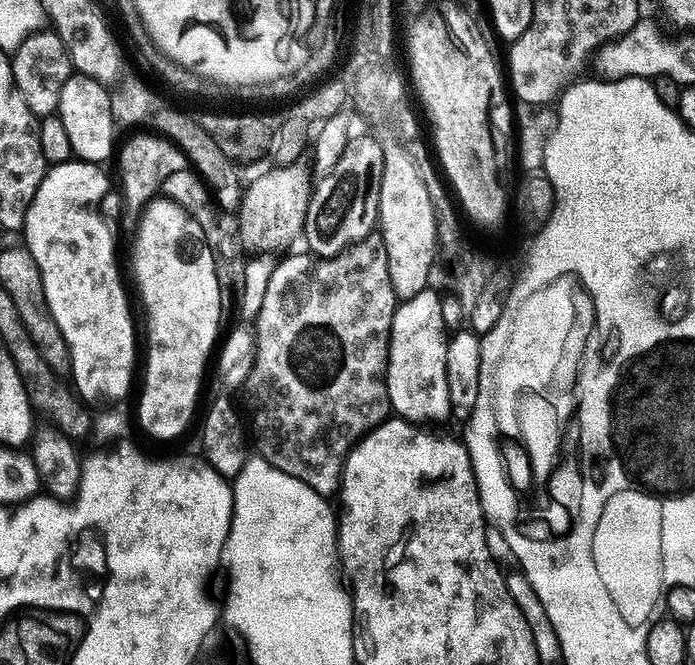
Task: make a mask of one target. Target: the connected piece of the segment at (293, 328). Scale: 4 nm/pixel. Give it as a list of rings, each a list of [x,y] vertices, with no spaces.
[[[379,234],[368,236],[362,243],[355,244],[337,256],[323,257],[303,254],[304,256],[288,256],[277,263],[270,274],[270,282],[266,282],[266,298],[262,298],[262,310],[258,310],[254,321],[256,334],[256,357],[254,366],[248,375],[246,391],[252,399],[252,428],[256,431],[255,451],[266,462],[273,464],[278,470],[306,482],[310,490],[314,490],[325,498],[331,497],[340,487],[340,476],[344,472],[344,457],[352,449],[353,444],[365,432],[377,428],[389,419],[392,403],[388,397],[388,335],[392,333],[392,319],[398,307],[394,294],[394,286],[390,282],[390,266],[386,258],[386,246]]]

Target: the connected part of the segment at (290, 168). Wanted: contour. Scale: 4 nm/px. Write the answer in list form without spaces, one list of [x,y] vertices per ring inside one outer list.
[[[297,162],[272,166],[269,172],[262,173],[249,188],[247,185],[243,189],[238,219],[242,234],[240,236],[249,249],[280,248],[303,233],[306,210],[314,184],[311,179],[308,181],[302,165],[303,163]]]

